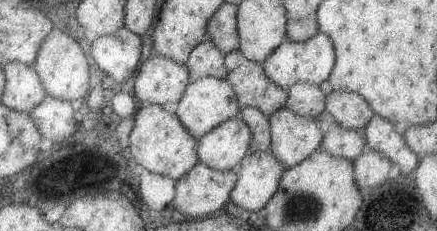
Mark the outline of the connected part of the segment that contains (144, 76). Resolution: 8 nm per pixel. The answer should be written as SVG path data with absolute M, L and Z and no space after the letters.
M155 53L140 68L135 79L135 94L140 102L149 105L180 103L190 84L187 64Z

